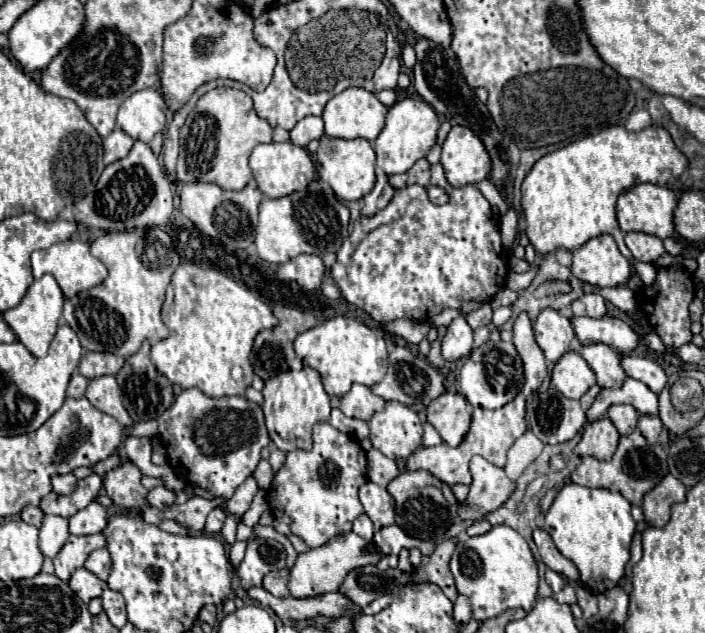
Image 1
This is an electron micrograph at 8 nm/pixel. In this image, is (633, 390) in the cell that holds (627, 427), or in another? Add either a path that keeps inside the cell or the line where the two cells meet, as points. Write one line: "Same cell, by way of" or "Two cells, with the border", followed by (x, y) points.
Two cells, with the border (606, 414), (610, 406), (616, 404), (629, 404), (636, 408), (637, 413), (639, 415)

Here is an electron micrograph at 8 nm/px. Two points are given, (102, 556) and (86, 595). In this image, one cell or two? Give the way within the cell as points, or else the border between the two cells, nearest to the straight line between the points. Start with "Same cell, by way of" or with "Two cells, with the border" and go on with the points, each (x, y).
Two cells, with the border (84, 567), (90, 570), (92, 574), (96, 574), (96, 576), (100, 578), (100, 580), (103, 580), (105, 583)

